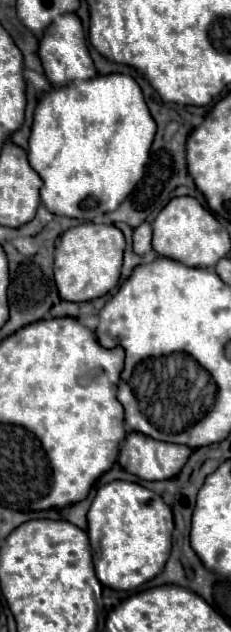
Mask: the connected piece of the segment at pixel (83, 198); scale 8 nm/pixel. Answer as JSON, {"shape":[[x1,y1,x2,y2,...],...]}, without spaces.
{"shape":[[127,74,95,76,91,80,53,88,37,104,29,136,29,164,43,180,43,206,57,216,79,220,95,220,107,212,113,212,141,180,155,130,157,126,143,100,141,88]]}

